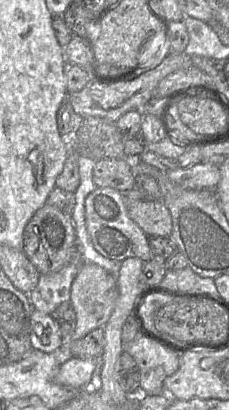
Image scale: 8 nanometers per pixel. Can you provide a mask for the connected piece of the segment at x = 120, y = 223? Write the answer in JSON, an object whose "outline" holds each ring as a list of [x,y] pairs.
{"outline":[[[96,188],[85,200],[85,218],[92,244],[103,257],[115,261],[136,257],[144,262],[154,258],[148,236],[128,215],[123,193],[113,188]]]}

